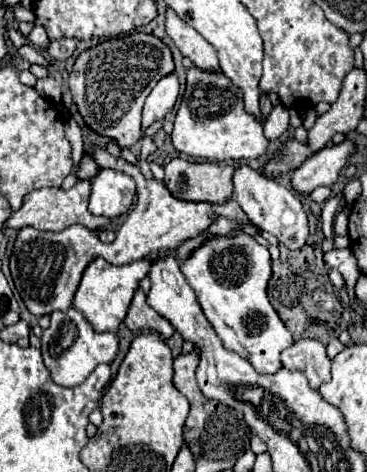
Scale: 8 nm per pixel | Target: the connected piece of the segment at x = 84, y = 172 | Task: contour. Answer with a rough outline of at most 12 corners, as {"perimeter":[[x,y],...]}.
{"perimeter":[[84,156],[78,166],[78,178],[94,178],[96,162]]}

